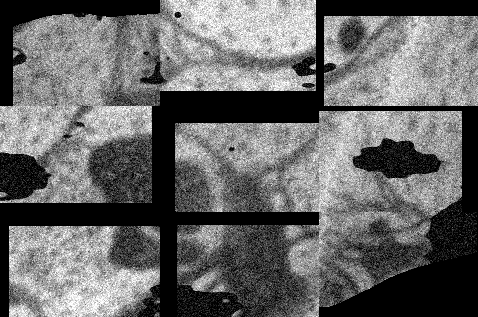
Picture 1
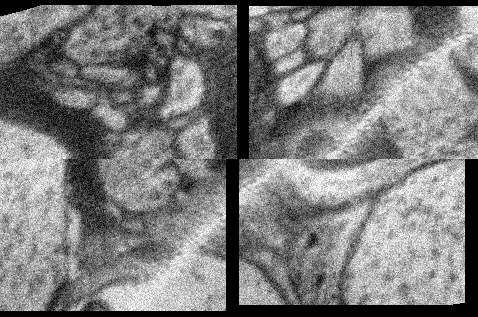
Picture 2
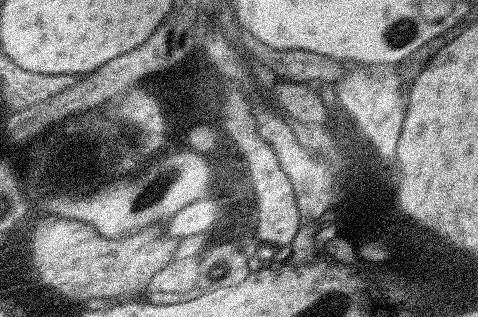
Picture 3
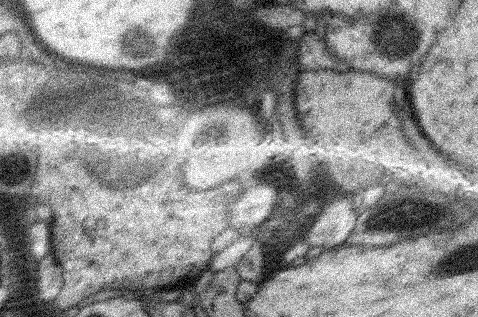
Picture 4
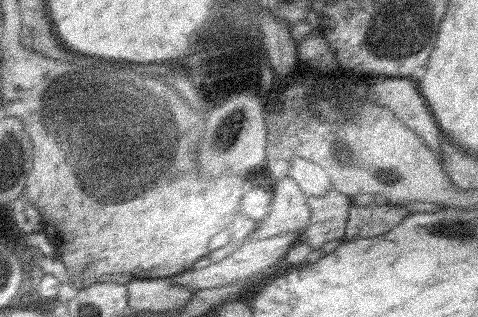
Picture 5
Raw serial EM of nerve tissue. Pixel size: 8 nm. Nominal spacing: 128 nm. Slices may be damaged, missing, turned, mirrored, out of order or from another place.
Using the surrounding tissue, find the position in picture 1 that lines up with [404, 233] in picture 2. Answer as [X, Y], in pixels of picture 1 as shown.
[72, 85]

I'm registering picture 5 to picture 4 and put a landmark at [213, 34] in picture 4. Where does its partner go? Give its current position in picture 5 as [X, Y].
[223, 33]

